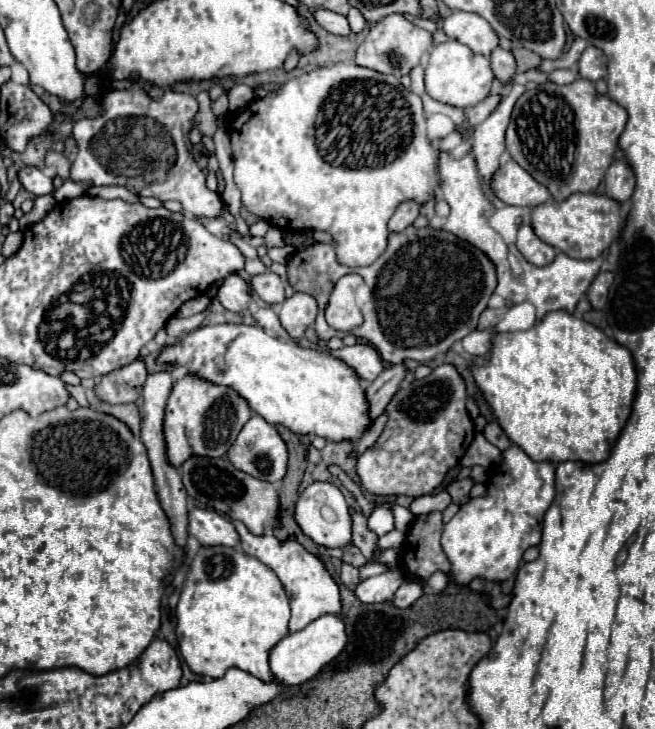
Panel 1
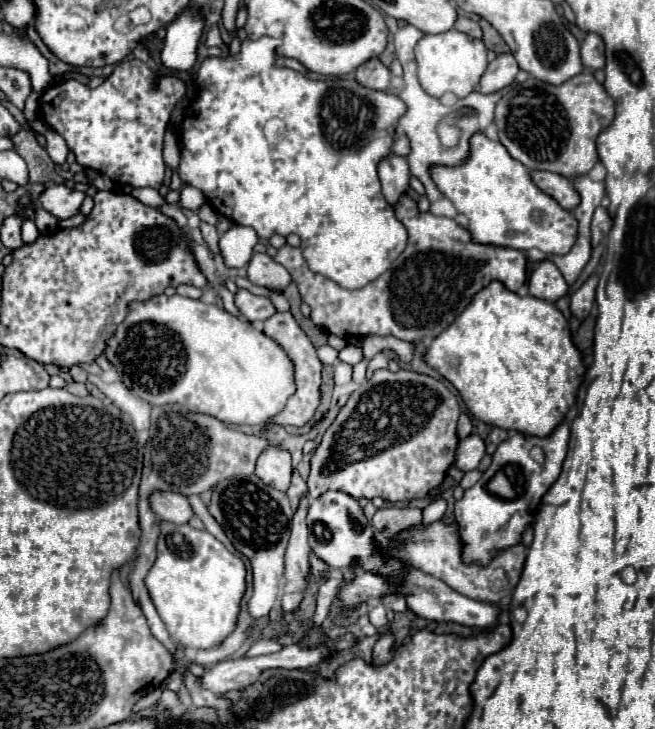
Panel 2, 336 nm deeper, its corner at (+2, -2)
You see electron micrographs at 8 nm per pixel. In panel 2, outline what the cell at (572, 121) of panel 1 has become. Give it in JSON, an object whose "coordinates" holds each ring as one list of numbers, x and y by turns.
{"coordinates":[[581,72,559,86,541,82,537,78,529,78,523,84,515,82,507,88,505,96,499,100,495,108,499,142,507,148,511,158,519,160,529,170,549,170,565,178,583,176,595,166,595,162,599,160,597,148,595,148,597,136,613,122,613,116,615,116,613,100,591,72]]}

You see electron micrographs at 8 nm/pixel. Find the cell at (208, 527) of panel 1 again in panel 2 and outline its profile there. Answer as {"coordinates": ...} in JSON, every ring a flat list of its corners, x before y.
{"coordinates":[[153,492,151,508,159,520,171,524,187,524,195,516,189,500,177,492]]}

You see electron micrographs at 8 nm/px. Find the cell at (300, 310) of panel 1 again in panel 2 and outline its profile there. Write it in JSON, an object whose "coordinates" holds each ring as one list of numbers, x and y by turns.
{"coordinates":[[275,312,269,320,265,320,265,330,263,330,269,338,273,338,287,354,289,358,295,362,295,384,297,384,297,392,287,400,287,406,283,408,283,412,279,412,273,422,287,426,303,426,305,422,309,422,313,418,315,408,319,406,319,384,321,384,321,368,323,364,317,358,315,346,311,344,311,340,307,338,307,334,299,328,297,320,293,318,291,312]]}

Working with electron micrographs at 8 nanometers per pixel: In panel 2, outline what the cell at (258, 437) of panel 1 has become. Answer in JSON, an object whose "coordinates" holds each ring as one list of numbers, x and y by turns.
{"coordinates":[[275,444,267,446,257,458,255,474,269,486,285,492,291,484,291,454]]}

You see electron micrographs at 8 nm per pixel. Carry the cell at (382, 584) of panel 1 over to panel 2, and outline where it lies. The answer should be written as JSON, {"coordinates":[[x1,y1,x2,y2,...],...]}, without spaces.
{"coordinates":[[377,604,369,610,369,620,375,628,383,628,387,626,387,610,383,608,383,604]]}

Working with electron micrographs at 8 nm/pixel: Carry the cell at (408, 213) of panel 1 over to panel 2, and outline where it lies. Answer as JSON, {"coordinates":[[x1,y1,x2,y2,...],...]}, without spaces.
{"coordinates":[[391,154,385,160,381,160,379,164,379,180,383,186,383,196,385,200,395,206,399,202,399,198,409,190,409,166,407,160]]}

